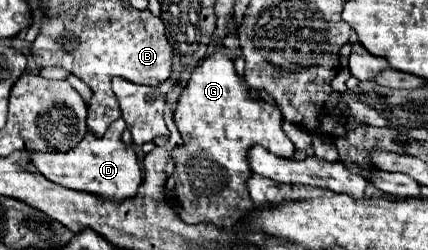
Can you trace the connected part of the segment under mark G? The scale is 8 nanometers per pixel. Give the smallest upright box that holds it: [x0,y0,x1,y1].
[166,53,294,229]

